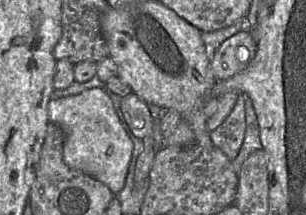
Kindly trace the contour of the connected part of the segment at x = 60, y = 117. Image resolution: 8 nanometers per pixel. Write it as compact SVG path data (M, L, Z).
M91 88L80 94L50 99L49 122L57 124L64 132L63 160L67 166L92 176L117 195L124 188L133 154L133 142L124 130L116 114L114 104L105 88Z

